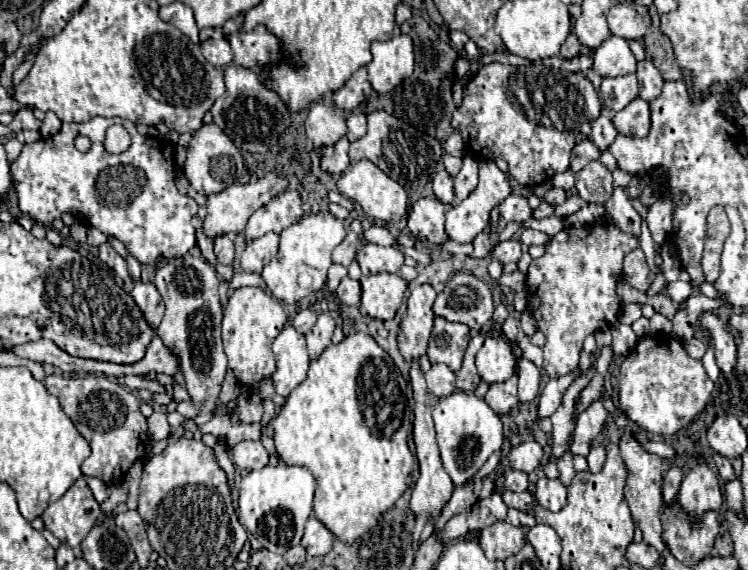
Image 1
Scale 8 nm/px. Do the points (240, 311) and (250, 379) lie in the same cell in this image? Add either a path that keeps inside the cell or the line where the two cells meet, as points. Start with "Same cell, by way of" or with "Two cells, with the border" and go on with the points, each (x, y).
Same cell, by way of (236, 322), (252, 367)

